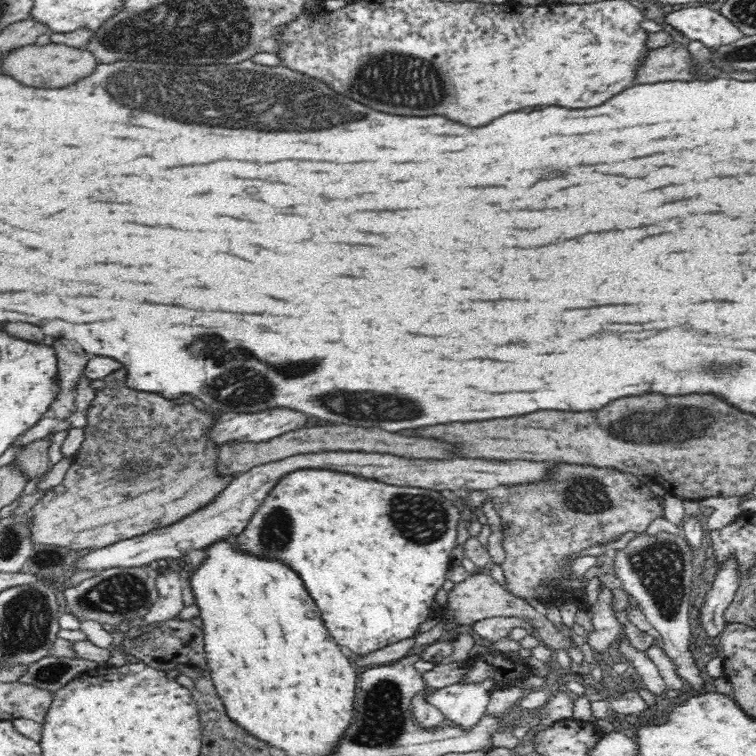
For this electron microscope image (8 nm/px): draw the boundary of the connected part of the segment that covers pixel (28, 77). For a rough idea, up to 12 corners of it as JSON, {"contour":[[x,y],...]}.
{"contour":[[32,43],[4,58],[28,86],[60,88],[98,66],[87,48]]}

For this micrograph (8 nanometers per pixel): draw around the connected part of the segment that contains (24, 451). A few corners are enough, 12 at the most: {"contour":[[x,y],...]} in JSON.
{"contour":[[41,439],[18,450],[16,463],[30,479],[48,467],[48,446]]}

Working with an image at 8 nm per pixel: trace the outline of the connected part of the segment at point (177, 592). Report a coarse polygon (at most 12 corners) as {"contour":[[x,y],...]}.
{"contour":[[165,568],[155,576],[158,602],[138,625],[176,618],[183,582],[178,572]]}

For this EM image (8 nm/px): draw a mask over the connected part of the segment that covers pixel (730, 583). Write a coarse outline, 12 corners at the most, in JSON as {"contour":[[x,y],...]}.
{"contour":[[729,561],[717,570],[698,608],[696,626],[711,640],[740,582]]}

